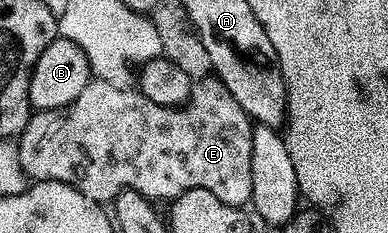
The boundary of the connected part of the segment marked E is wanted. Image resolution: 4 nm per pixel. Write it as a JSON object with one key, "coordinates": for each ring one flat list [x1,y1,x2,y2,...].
{"coordinates":[[207,76,193,84,192,93,182,105,159,105,143,97,135,88,123,89,120,85,111,85,108,81,100,81,104,79,89,80,88,85,82,91,82,95,78,95,78,99,74,99,63,109,41,109,33,112,32,116,28,118,26,127,18,134,20,166,24,168,24,174,33,182,61,181,70,187,74,187,83,197,89,197,91,201,97,203,115,202,117,195,126,189,132,189,149,199,157,199,156,197,174,199,191,189,204,189,210,191,210,195,218,195,218,199,222,199,222,203,227,205,247,206,252,199,250,155,252,154,252,130,254,127,250,118,242,111,242,107,238,107,234,95,230,95,230,91,226,91,226,87,221,83,219,77]]}

